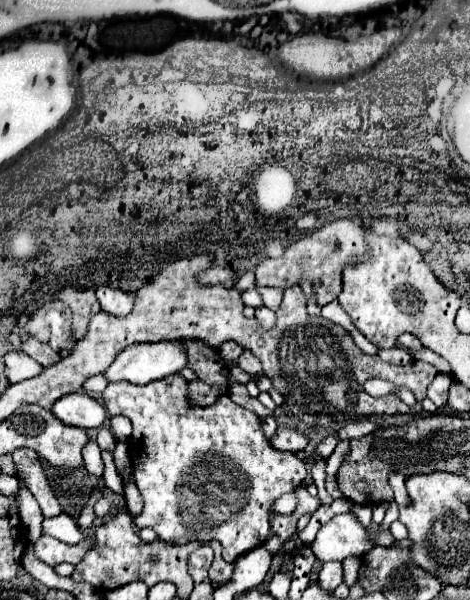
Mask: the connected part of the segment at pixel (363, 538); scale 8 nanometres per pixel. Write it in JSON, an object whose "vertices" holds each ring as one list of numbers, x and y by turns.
{"vertices":[[351,512,329,520,309,546,313,556,321,562,345,560,347,556,363,556,373,548,369,534]]}

